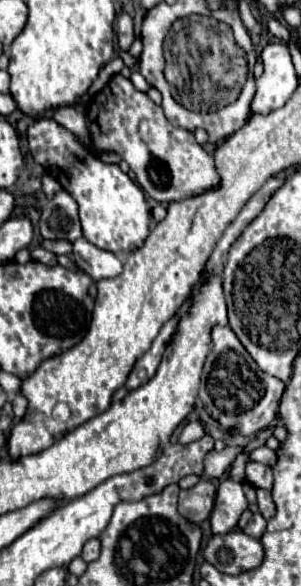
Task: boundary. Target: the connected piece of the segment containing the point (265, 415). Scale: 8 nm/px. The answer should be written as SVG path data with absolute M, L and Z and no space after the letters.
M213 326L211 330L211 350L203 366L199 398L205 410L227 430L235 428L243 436L255 436L257 432L271 426L277 418L279 400L283 396L285 384L275 376L259 372L257 362L249 356L243 344L237 340L229 326Z

